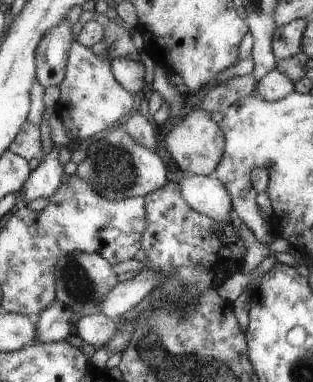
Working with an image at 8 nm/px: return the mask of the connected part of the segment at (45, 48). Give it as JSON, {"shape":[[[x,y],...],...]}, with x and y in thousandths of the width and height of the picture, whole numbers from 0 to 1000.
{"shape":[[[204,50],[141,86],[115,126],[118,215],[150,225],[185,223],[204,207],[217,131],[236,105],[227,68]]]}

